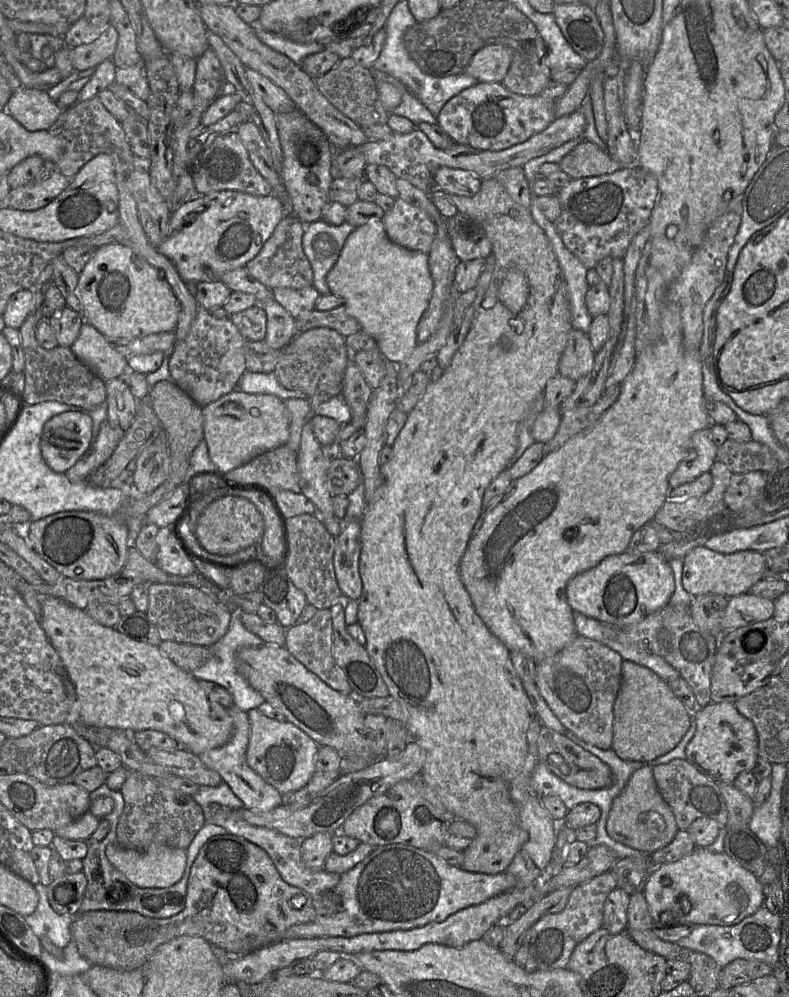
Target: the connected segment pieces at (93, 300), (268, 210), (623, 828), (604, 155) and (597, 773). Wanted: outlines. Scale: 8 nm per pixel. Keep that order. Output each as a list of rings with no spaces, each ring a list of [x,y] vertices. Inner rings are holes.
[[[113,243],[97,248],[80,273],[78,291],[83,306],[83,317],[111,342],[127,344],[132,339],[175,331],[180,304],[166,280],[159,276],[159,269],[135,254],[129,247]]]
[[[231,190],[211,192],[179,204],[171,214],[166,236],[158,246],[158,251],[175,264],[187,283],[196,285],[199,282],[220,281],[225,273],[245,267],[258,255],[284,216],[285,203],[274,194],[253,196]]]
[[[645,765],[634,771],[625,788],[614,799],[606,831],[616,842],[645,854],[652,854],[673,840],[679,829],[671,807],[658,791],[651,766]]]
[[[583,140],[565,155],[559,166],[571,179],[611,174],[625,168],[607,150],[587,140]]]
[[[542,725],[537,739],[537,764],[543,764],[551,773],[571,786],[584,790],[608,787],[612,782],[610,767],[595,755],[568,739]]]

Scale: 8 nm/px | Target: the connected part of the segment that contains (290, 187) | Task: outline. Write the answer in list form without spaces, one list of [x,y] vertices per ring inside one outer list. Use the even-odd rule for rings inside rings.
[[[299,109],[275,114],[275,118],[283,152],[282,180],[288,193],[288,208],[307,225],[320,220],[330,202],[329,189],[335,177],[333,159],[336,150],[322,130]]]

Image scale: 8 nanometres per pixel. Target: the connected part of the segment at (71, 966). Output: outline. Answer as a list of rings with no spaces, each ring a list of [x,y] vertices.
[[[72,937],[63,949],[62,957],[57,958],[43,949],[40,958],[54,975],[81,975],[93,966],[80,955]]]

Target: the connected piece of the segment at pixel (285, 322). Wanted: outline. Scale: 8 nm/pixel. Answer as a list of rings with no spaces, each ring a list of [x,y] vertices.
[[[274,298],[259,305],[267,315],[265,343],[273,349],[284,349],[295,338],[296,319]]]

